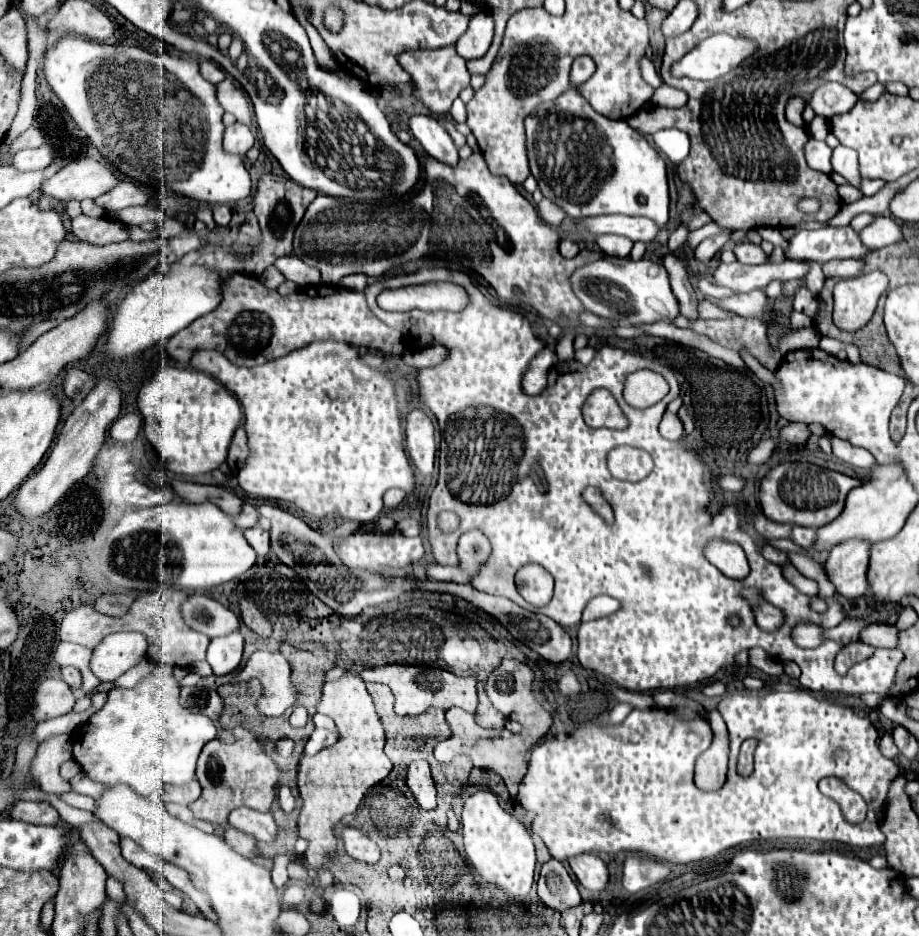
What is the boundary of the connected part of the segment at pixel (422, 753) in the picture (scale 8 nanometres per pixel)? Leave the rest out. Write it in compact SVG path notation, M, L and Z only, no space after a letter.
M387 711L387 755L395 765L407 766L416 759L433 761L433 745L451 735L441 713L399 717Z

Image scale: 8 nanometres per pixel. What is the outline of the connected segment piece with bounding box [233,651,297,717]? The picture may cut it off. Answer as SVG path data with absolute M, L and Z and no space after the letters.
M255 651L233 681L239 683L247 679L259 679L263 691L255 703L257 711L267 717L281 717L297 703L297 691L291 685L289 673L289 663L281 653Z

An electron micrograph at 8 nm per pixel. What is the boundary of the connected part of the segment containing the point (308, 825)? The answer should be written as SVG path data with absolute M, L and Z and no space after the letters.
M345 675L339 681L325 683L316 709L319 713L321 709L331 709L329 715L340 732L340 738L333 747L327 747L317 755L303 757L299 761L297 785L303 799L303 809L299 815L299 835L309 843L305 851L307 865L317 869L319 887L327 889L329 885L333 885L333 877L329 871L323 871L323 859L337 847L337 839L333 837L335 823L353 813L367 791L391 773L393 765L384 752L385 733L381 721L373 709L371 695L367 693L365 683L359 675Z

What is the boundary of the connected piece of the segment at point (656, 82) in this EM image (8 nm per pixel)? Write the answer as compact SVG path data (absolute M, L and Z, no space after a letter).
M641 57L641 59L639 59L639 69L641 69L643 79L645 79L653 89L657 89L657 87L661 85L661 77L659 77L659 73L655 71L655 67L653 67L653 63L651 63L649 57Z

